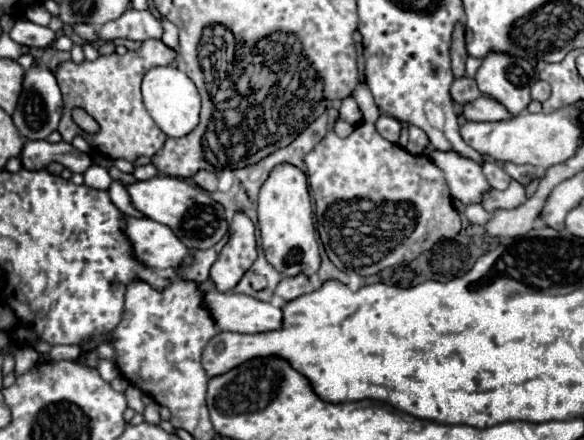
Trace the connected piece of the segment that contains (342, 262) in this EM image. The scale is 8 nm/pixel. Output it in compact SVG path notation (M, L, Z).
M360 82L352 98L358 102L364 122L356 126L348 138L338 138L334 132L328 132L326 138L322 138L322 142L318 142L318 146L306 156L306 176L316 200L316 224L328 258L342 272L370 276L388 266L412 262L422 252L430 250L440 238L454 238L460 232L460 216L452 206L452 196L442 170L428 156L410 154L376 132L374 122L380 112L370 88Z

